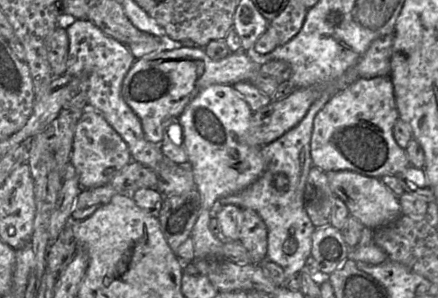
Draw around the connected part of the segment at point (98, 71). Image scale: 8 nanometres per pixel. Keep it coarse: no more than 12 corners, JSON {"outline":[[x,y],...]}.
{"outline":[[70,18],[65,74],[150,168],[174,163],[123,98],[136,61],[93,22]]}

